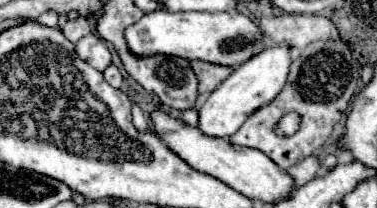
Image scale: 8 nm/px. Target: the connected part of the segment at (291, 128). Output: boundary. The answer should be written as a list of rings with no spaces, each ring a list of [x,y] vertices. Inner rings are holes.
[[[291,112],[291,114],[283,116],[283,120],[277,124],[275,132],[277,132],[279,136],[291,136],[297,128],[299,128],[299,116],[297,116],[295,112]]]

